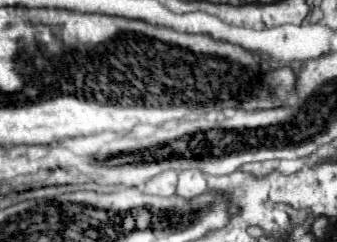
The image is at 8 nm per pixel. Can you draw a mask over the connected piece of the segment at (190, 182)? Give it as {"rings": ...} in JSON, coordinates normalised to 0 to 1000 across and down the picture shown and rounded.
{"rings":[[[549,698],[531,715],[525,806],[549,814],[549,822],[573,822],[608,789],[614,789],[614,748],[608,748],[608,715],[596,698]]]}

